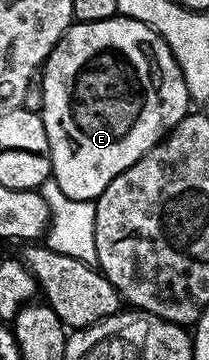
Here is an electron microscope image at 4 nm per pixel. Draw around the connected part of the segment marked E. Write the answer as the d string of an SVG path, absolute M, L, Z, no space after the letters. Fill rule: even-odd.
M114 18L103 22L87 22L86 24L80 22L70 24L60 42L54 46L51 54L46 58L40 80L41 110L39 115L43 126L47 130L47 142L49 143L51 162L53 163L52 177L59 184L59 190L67 198L96 201L97 197L103 194L103 190L107 190L107 186L116 176L123 174L123 170L127 170L135 162L139 162L139 158L143 158L143 154L147 154L147 150L155 147L161 137L168 136L169 131L185 117L190 111L189 107L191 107L187 82L183 78L176 58L173 57L173 51L165 45L165 39L154 28L149 28L143 22L128 18Z

